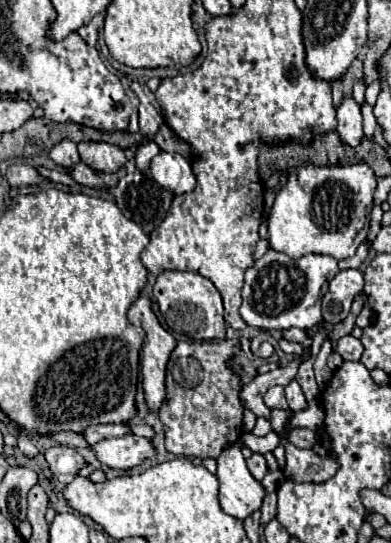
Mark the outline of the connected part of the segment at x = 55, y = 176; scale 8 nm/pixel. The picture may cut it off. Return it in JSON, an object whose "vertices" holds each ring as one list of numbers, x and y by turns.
{"vertices":[[39,168,39,174,41,176,47,176,51,182,55,182,55,184,65,184,65,186,73,186,75,185,75,180,65,172,53,172,53,170,45,170,45,168]]}

